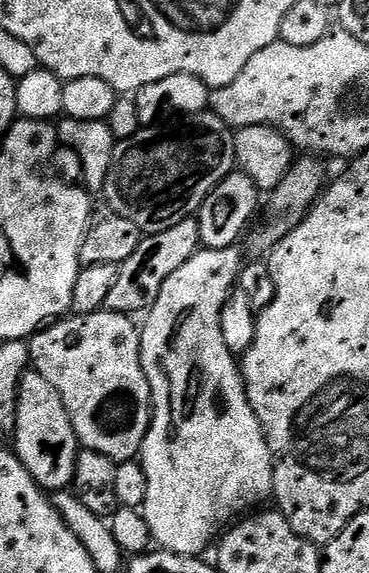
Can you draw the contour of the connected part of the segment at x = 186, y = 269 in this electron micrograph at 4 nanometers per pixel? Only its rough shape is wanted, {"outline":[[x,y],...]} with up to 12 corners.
{"outline":[[236,245],[167,276],[140,327],[177,433],[139,461],[153,542],[204,555],[273,492],[221,327]]}

